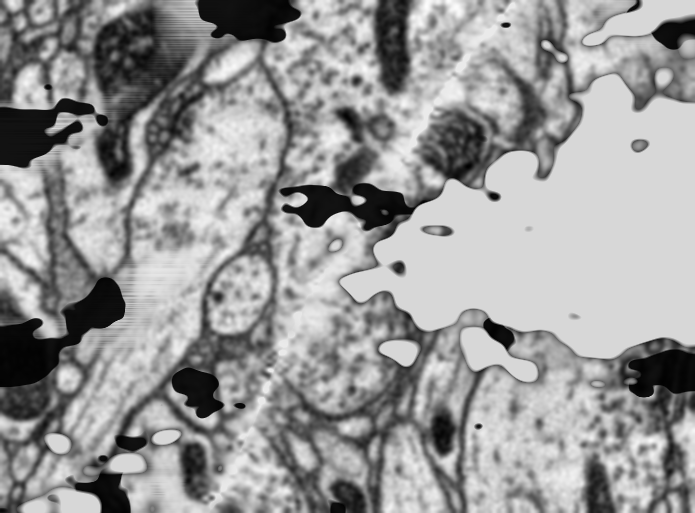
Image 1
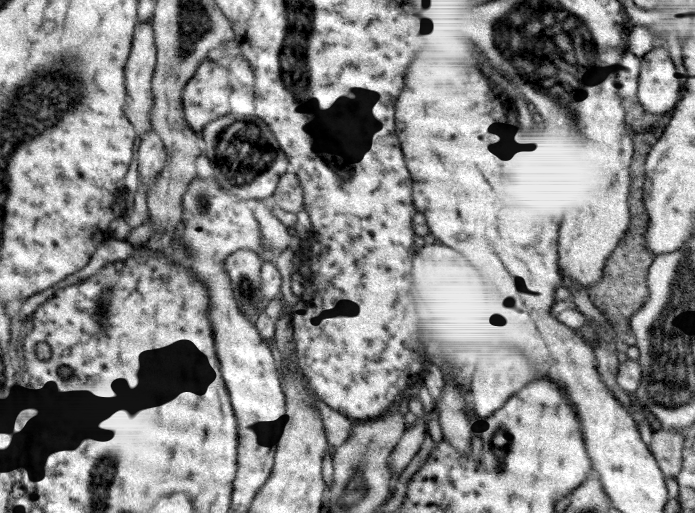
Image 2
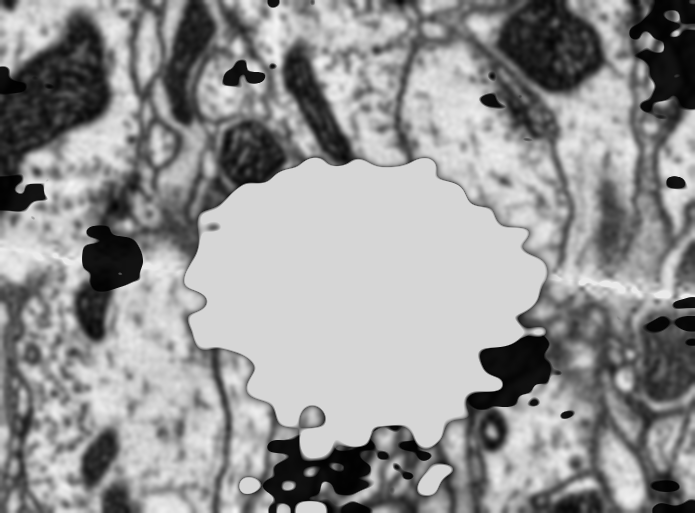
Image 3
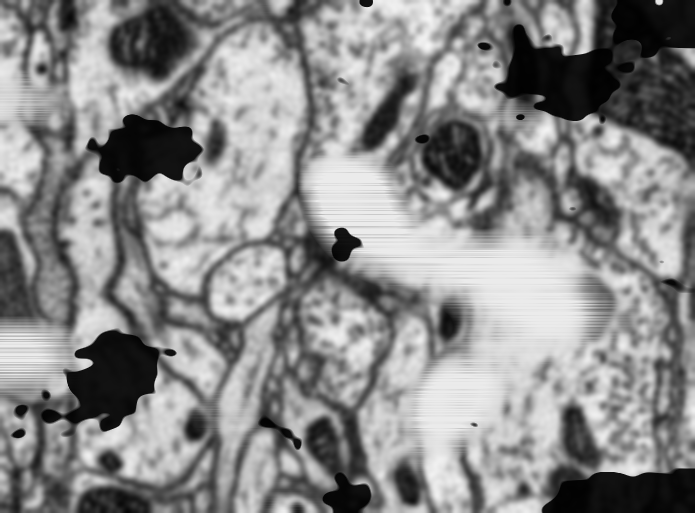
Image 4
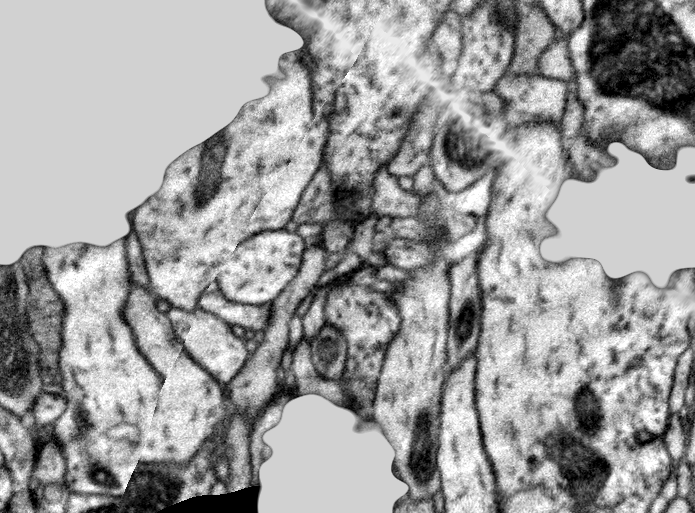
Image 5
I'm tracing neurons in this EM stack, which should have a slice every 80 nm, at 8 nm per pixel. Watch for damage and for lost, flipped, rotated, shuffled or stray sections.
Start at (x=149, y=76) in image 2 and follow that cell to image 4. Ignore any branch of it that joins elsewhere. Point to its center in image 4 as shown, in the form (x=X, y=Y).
(x=559, y=32)

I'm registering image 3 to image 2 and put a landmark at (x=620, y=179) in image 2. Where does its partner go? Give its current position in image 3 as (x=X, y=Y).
(x=629, y=180)

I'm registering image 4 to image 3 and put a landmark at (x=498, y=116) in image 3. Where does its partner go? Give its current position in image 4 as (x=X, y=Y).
(x=205, y=115)

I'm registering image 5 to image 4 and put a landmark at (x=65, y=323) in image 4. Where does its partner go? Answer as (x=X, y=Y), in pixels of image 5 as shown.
(x=62, y=345)

